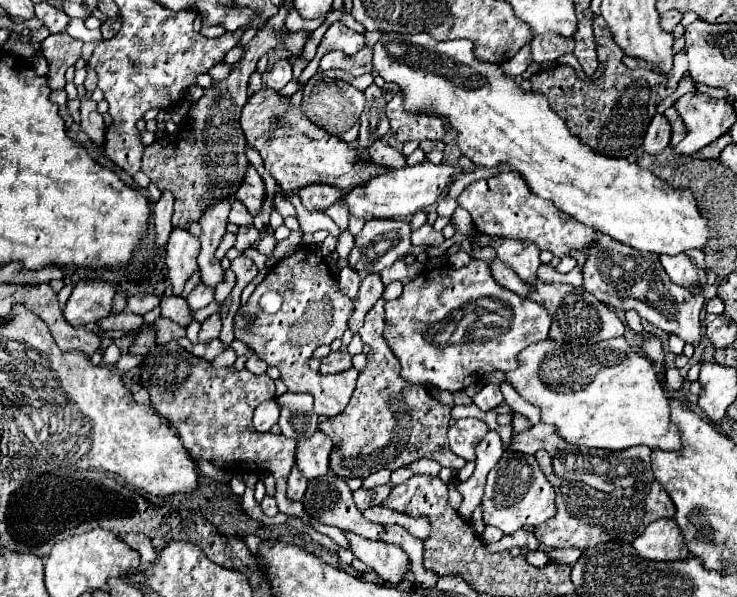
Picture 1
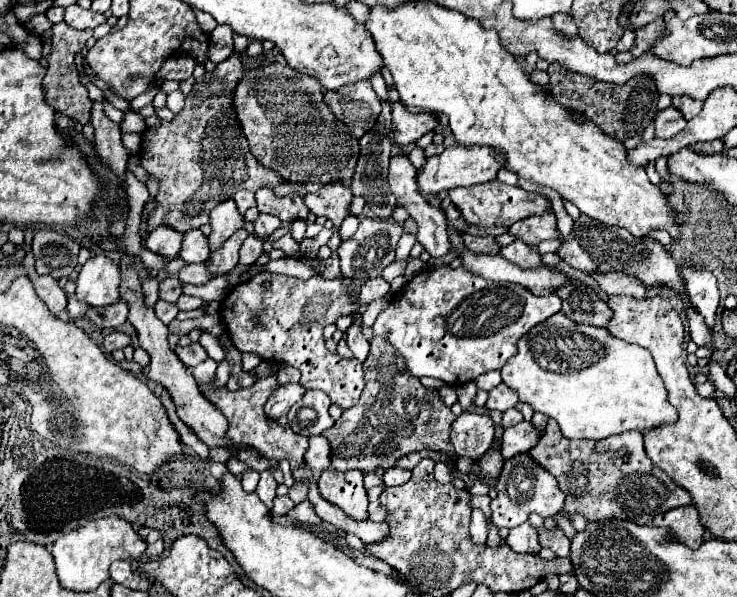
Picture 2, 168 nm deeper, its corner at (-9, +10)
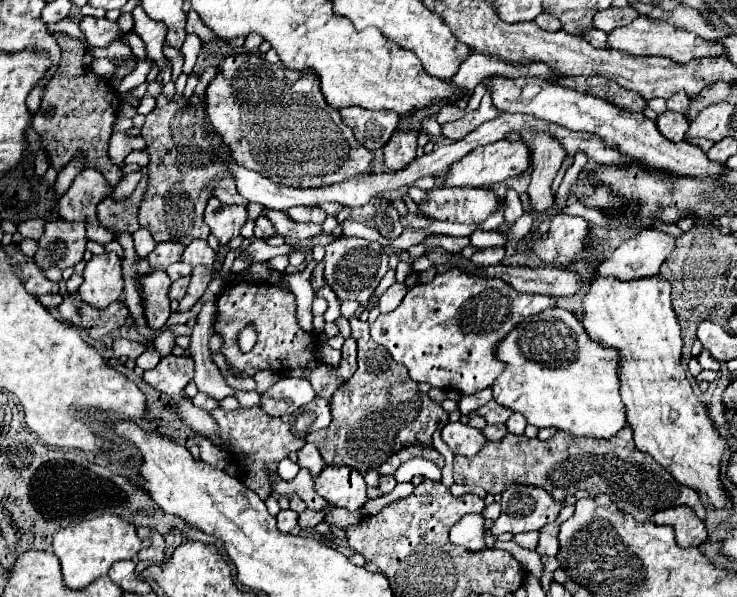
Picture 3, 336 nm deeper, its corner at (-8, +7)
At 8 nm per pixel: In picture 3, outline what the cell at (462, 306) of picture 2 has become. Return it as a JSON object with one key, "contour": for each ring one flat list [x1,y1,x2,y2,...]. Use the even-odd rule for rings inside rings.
{"contour":[[449,268,447,272,437,274,427,284,417,284,415,288,409,288,399,308,393,312,381,314,371,324,371,338,385,346,387,352,395,358,395,362,403,364,409,370,409,376,415,382,427,382,431,386,443,388,443,390,457,390,461,394,473,394,477,390,483,390,493,384,493,380,505,370,505,362,497,358,497,344,525,318,531,314,541,314,547,308,555,308,555,298,549,296,525,296,521,292,515,292,507,282,503,280,485,280,475,278,463,272,461,268]]}

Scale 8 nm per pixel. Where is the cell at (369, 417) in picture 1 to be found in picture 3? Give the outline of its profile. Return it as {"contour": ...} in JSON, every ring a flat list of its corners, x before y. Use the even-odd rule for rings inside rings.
{"contour":[[353,316,349,324,351,336,357,340,359,348,359,368,347,380,351,388,347,388,347,392,335,390,333,394,333,422,327,428,307,434,305,440,319,448,325,464,345,464,365,474,371,468,379,468,393,452,399,452,405,446,419,444,423,448,433,448,431,436,449,422,449,414,427,394,419,392,417,382,411,380,407,368,397,364,383,346,371,340,367,322]]}

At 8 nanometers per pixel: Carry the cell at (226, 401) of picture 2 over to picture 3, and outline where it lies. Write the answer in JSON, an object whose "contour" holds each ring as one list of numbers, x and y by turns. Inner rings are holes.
{"contour":[[239,406,233,412,225,412,221,408,211,412,219,424,219,432,225,440,231,440,233,455,242,453,245,460,236,458,233,460,236,465,236,477,243,482,253,492,259,494,259,498,267,498,271,494,271,486,269,486,269,478,265,474,265,470,277,470,277,464,287,458,291,452,297,452,299,448,303,448,305,440,299,440,295,436,291,436,289,424,285,424,281,418,271,418,267,416,259,406,251,406,251,408,243,408]]}

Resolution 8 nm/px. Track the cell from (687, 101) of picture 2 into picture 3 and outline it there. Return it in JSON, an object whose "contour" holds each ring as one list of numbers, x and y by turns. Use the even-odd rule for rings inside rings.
{"contour":[[679,92,679,94,675,94,675,96,671,96,671,98,667,100,667,108,685,114,685,112,689,112,689,108,691,108,691,100,689,100,689,96,687,96,685,92]]}

